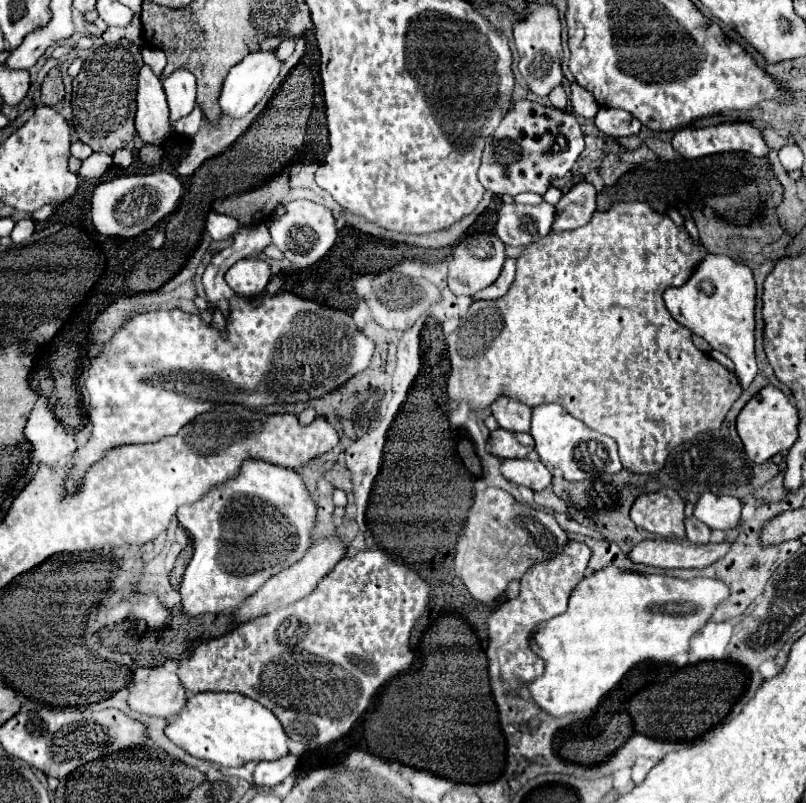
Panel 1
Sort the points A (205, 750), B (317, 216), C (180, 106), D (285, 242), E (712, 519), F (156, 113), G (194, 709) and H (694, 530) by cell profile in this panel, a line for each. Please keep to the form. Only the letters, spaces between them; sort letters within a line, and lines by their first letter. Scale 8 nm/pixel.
A G
B D
C
E
F
H

